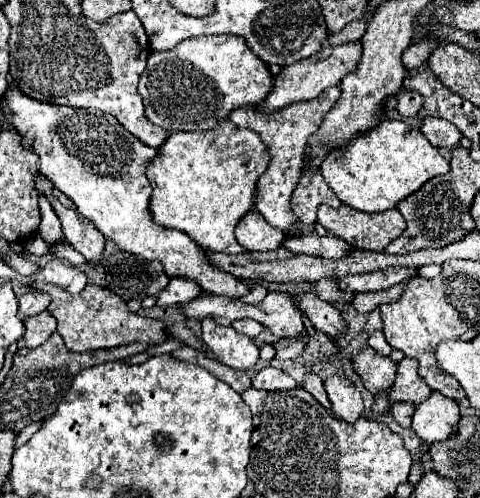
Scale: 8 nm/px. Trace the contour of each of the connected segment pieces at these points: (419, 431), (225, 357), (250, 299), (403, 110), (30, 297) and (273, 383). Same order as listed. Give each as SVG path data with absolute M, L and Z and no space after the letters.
M432 393L424 403L416 405L412 417L412 429L422 443L432 445L450 437L460 421L460 405L442 393Z
M212 319L202 321L202 339L214 357L238 371L248 371L258 361L258 347L252 337L236 333L232 327L216 325Z
M258 283L258 285L252 287L252 291L250 291L242 301L244 301L246 305L256 305L256 303L262 303L262 299L266 297L266 293L268 293L268 291Z
M402 89L398 93L398 113L406 119L412 119L418 115L418 109L422 107L422 95L420 93L412 93L408 89Z
M34 291L24 293L24 295L20 297L20 315L22 315L22 319L42 313L42 311L48 307L48 303L50 303L50 295L34 293Z
M266 367L266 369L260 369L254 379L252 379L252 387L256 389L264 389L264 391L286 391L286 389L294 389L298 387L296 381L284 373L282 369L276 369L276 367Z

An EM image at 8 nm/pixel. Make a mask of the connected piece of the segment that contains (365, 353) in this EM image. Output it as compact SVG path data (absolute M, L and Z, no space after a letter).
M368 347L354 357L354 371L362 377L362 383L374 395L374 411L386 413L390 409L390 401L382 395L382 391L390 389L390 385L394 383L396 363L390 357L382 357L380 353Z

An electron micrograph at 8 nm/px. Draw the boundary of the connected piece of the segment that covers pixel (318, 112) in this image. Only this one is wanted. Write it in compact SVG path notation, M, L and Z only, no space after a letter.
M330 87L326 89L318 99L312 99L308 103L292 103L278 113L260 113L254 107L240 107L230 113L230 121L238 127L246 127L256 131L262 137L262 143L270 151L270 165L266 173L258 179L256 183L256 201L254 209L264 215L264 219L272 225L278 227L282 233L290 235L292 227L298 223L290 209L290 197L292 191L296 189L300 175L302 175L302 165L304 165L304 153L308 145L308 137L318 131L320 123L324 121L324 115L332 109L332 105L340 97L340 87Z

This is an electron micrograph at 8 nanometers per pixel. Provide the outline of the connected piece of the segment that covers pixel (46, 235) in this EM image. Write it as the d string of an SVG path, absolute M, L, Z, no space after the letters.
M40 193L40 197L38 197L38 203L40 203L40 213L42 213L42 223L40 223L38 235L40 235L46 243L60 241L60 239L62 239L62 229L60 229L58 215L54 213L54 207L50 207L50 201L48 201L42 193Z

